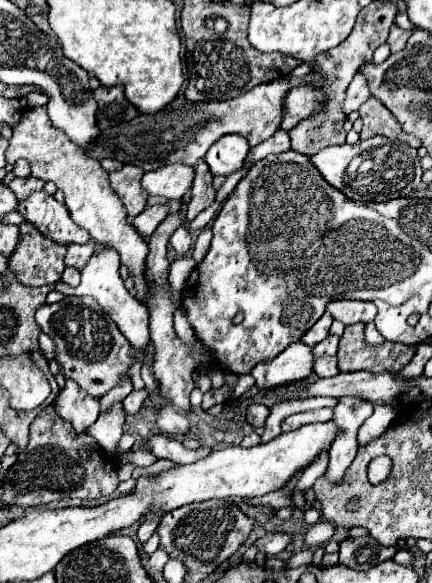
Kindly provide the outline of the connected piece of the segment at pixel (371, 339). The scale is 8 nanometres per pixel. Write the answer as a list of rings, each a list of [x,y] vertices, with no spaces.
[[[366,323],[364,337],[366,337],[366,343],[368,345],[382,345],[384,343],[384,337],[378,333],[378,329],[374,327],[374,323]]]

